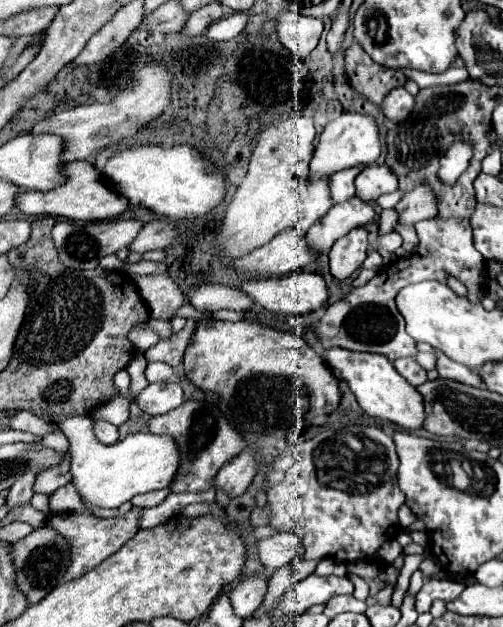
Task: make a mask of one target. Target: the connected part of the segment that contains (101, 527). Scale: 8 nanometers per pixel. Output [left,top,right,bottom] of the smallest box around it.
[47,508,141,580]

